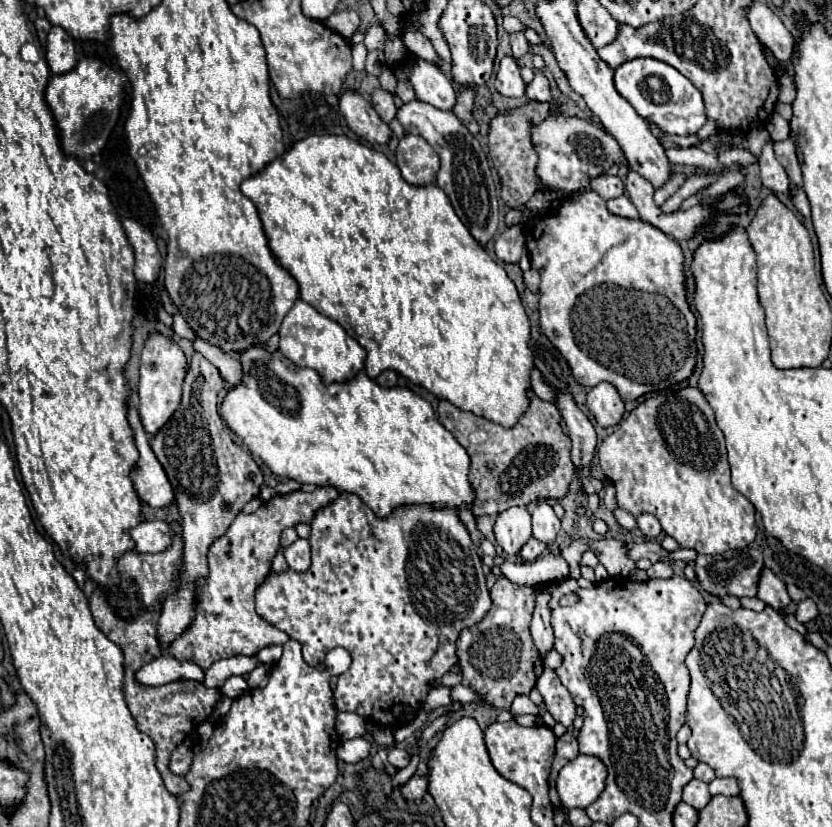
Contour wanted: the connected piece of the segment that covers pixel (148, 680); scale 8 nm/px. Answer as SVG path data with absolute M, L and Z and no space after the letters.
M162 655L162 657L150 661L148 665L144 665L138 671L136 679L144 685L164 685L164 683L170 683L176 679L204 681L204 671L190 661L180 663L170 655Z

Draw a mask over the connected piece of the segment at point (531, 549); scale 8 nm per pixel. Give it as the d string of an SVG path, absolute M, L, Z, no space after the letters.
M530 539L530 541L526 541L526 545L520 549L518 557L522 557L524 561L534 561L536 557L540 557L540 555L544 553L544 549L546 549L544 543L540 543L540 541L536 541L536 539Z

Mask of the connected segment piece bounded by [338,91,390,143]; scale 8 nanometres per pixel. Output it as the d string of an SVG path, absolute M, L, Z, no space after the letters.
M342 91L338 97L340 113L348 119L348 127L370 143L388 143L390 127L378 117L372 103L356 91Z

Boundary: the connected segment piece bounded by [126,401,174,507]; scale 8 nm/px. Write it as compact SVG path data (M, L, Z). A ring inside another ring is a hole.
M128 401L126 417L128 417L132 433L134 433L134 445L140 453L138 463L130 471L130 477L134 481L134 489L136 489L138 497L144 499L144 503L148 503L150 507L172 505L174 503L172 487L168 483L168 477L166 477L162 465L158 465L158 459L154 457L154 453L150 449L148 435L146 435L142 423L140 423L138 409L132 401Z

